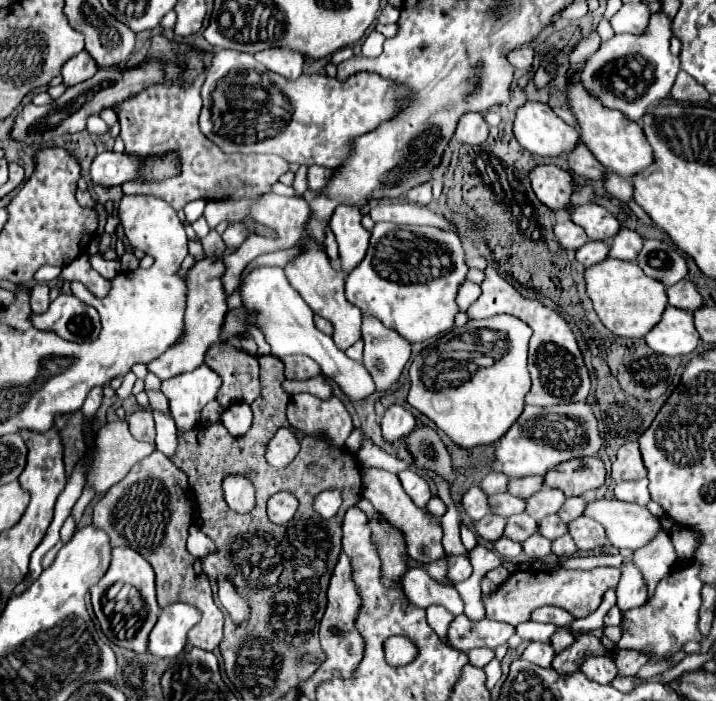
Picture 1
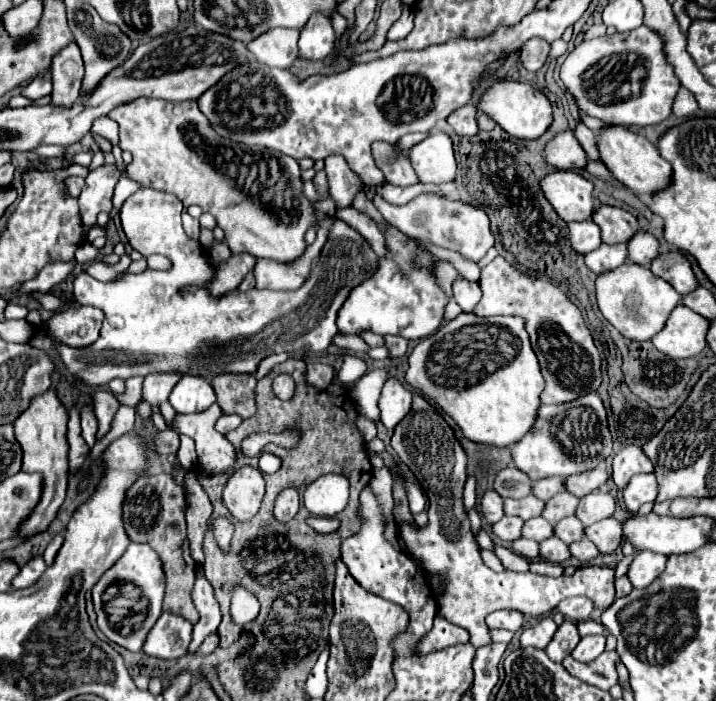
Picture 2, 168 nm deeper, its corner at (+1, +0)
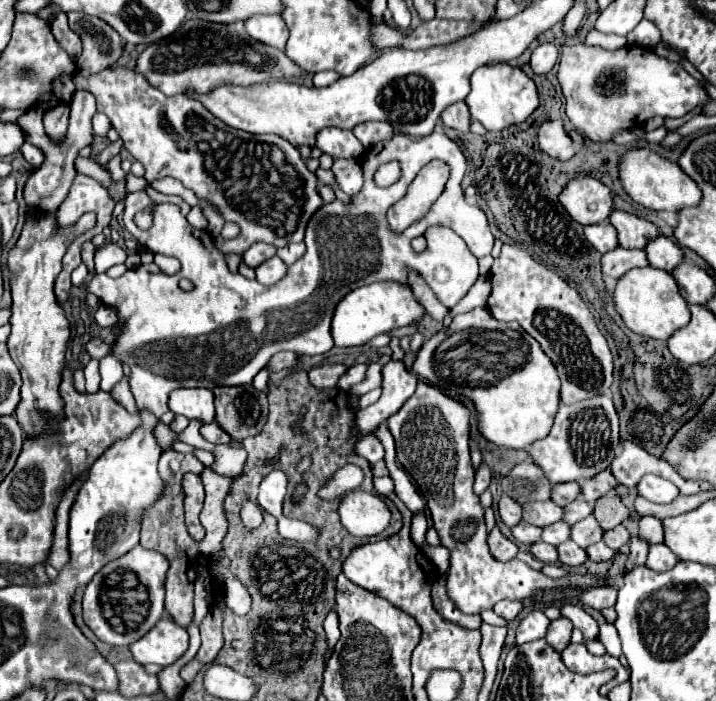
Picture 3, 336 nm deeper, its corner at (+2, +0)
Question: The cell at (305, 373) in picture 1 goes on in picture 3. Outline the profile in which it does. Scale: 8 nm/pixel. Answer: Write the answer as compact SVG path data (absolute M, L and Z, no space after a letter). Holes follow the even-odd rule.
M331 364L331 366L317 366L309 372L309 382L315 386L315 388L321 388L321 390L331 390L337 386L339 378L347 372L347 368L343 364Z

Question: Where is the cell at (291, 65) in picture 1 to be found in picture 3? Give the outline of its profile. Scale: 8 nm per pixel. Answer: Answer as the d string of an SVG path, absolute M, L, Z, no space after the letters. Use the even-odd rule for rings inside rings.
M279 14L251 16L249 20L245 20L245 30L251 38L255 38L267 46L279 48L279 50L285 48L285 42L289 36L289 30L285 28L285 22Z

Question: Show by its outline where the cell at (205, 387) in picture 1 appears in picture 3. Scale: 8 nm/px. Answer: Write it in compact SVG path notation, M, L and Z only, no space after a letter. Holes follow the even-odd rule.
M179 388L169 396L169 408L175 414L181 414L189 420L199 420L203 424L211 424L215 420L213 408L213 392L205 388Z

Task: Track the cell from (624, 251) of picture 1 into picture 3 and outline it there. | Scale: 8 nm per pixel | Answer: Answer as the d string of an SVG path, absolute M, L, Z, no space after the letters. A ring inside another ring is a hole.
M659 236L655 240L651 240L645 248L649 264L667 272L673 272L673 268L677 268L677 264L683 262L683 250L669 238Z

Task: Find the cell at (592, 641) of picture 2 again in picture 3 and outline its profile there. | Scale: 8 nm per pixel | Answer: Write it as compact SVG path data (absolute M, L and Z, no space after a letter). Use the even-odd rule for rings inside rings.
M565 604L565 606L561 608L561 616L565 616L567 620L571 620L573 626L577 626L577 628L583 632L585 640L599 636L597 622L593 622L593 618L591 618L581 606L577 606L577 604Z

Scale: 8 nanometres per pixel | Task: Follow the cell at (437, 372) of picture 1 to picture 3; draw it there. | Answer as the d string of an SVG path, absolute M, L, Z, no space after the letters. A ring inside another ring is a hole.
M487 308L459 314L419 350L413 372L429 384L457 388L461 396L475 402L481 434L505 448L525 450L545 438L559 408L561 380L553 362L533 336L517 322L499 322Z

